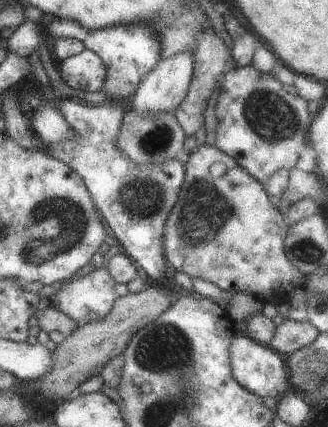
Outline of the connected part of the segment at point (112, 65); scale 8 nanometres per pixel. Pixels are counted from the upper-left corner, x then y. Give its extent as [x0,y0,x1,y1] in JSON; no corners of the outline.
[46,19,159,101]

